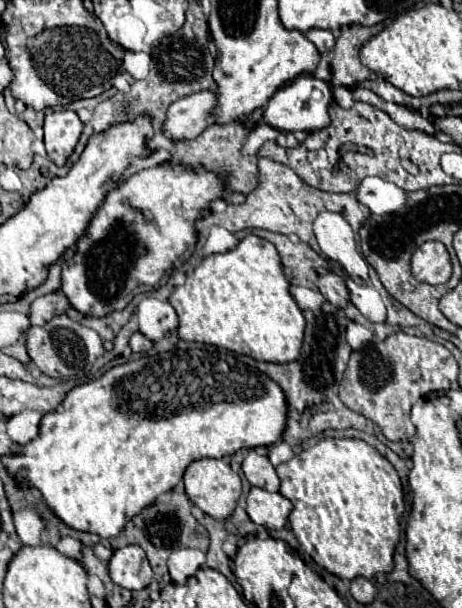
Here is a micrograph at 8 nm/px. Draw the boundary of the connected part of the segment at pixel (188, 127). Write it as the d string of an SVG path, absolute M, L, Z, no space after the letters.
M214 91L192 93L174 101L166 111L164 135L170 141L188 141L198 137L212 123L212 107L216 105Z

